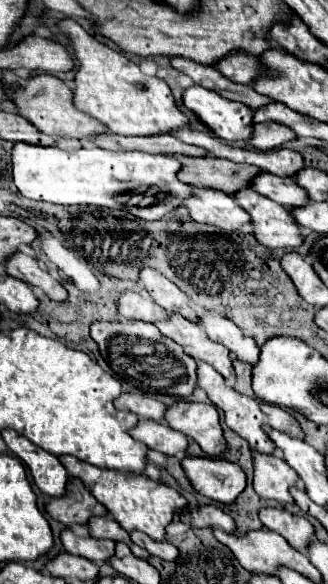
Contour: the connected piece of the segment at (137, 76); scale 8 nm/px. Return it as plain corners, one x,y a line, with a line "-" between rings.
72,19
62,21
60,29
70,35
78,59
78,73
74,79
74,103
80,111
102,119
110,133
116,135
152,137
188,127
188,117
176,107
172,91
162,79
144,75
140,67
132,63
124,53
118,53
96,41

